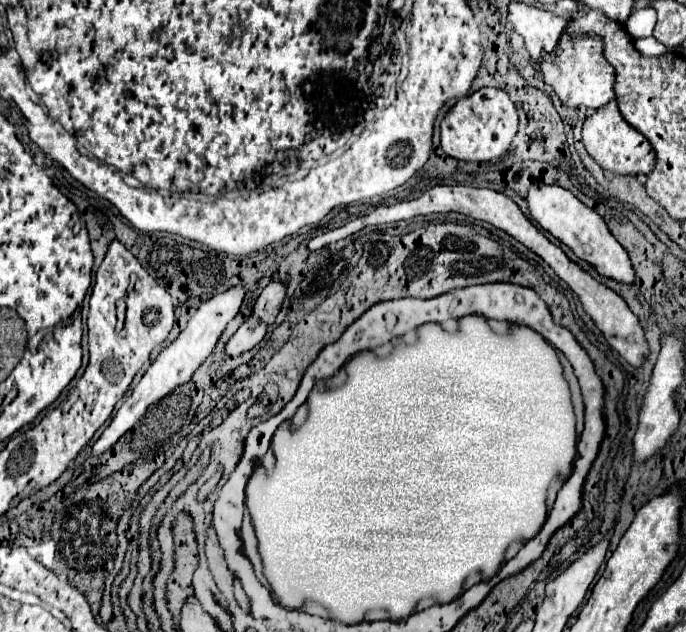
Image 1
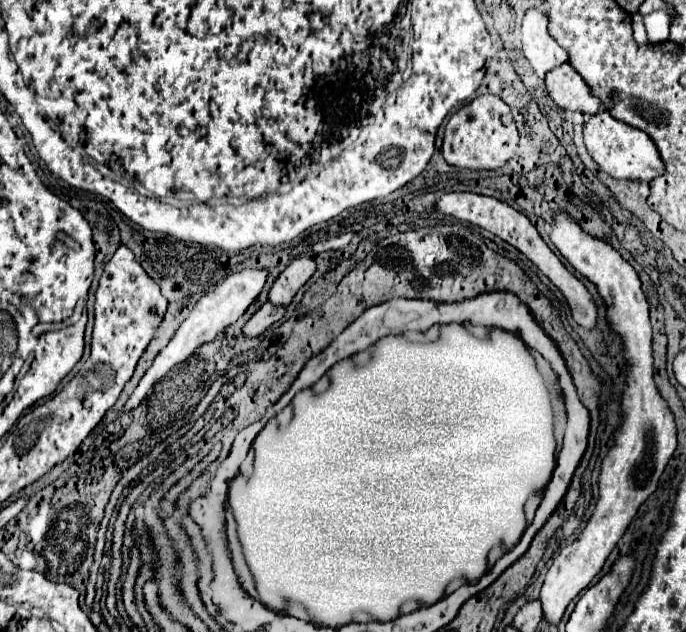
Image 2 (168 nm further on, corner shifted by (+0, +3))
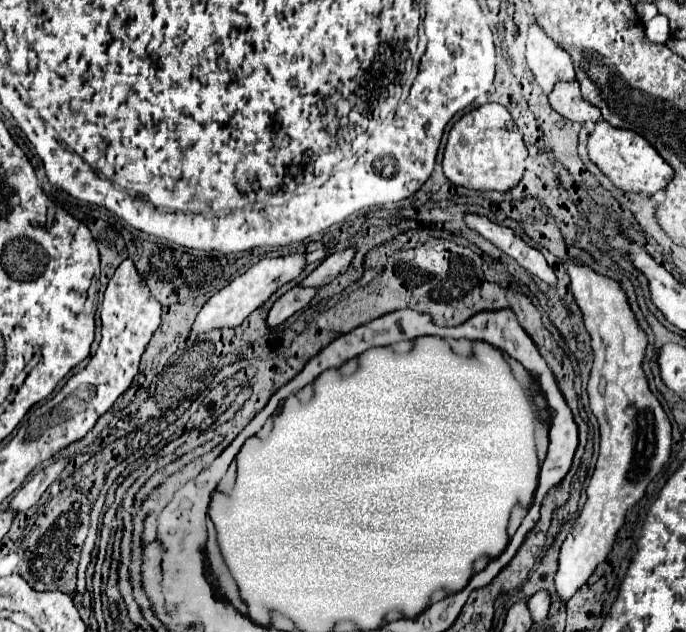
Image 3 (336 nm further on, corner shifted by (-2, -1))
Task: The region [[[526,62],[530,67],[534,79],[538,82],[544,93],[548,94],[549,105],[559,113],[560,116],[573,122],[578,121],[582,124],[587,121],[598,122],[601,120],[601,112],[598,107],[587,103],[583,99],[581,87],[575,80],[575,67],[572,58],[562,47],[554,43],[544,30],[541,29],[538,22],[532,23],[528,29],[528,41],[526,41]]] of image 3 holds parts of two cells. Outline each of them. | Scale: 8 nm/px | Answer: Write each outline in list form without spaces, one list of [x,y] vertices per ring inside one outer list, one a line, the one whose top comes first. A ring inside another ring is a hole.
[[[538,22],[528,29],[525,55],[527,65],[544,93],[551,93],[556,82],[575,80],[572,58],[544,33]]]
[[[577,80],[556,82],[547,98],[552,109],[567,120],[578,121],[582,124],[587,121],[601,120],[601,112],[598,107],[583,99]]]

